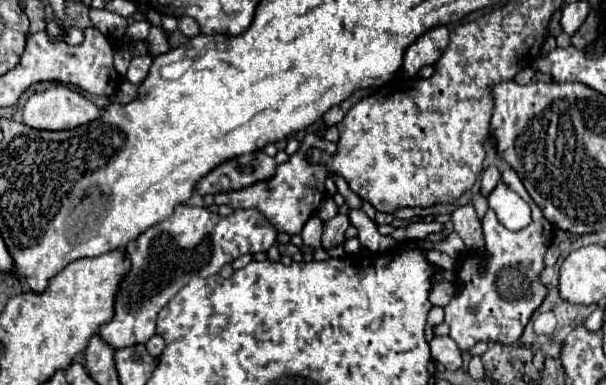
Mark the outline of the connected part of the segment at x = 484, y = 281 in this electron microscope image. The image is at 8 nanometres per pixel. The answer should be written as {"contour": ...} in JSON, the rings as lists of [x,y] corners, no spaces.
{"contour":[[[530,198],[532,224],[520,232],[510,232],[502,228],[492,210],[482,218],[484,250],[470,252],[456,262],[456,282],[458,292],[444,306],[446,324],[450,326],[450,338],[460,350],[470,350],[478,342],[500,342],[514,344],[532,314],[544,302],[548,288],[542,284],[540,276],[544,270],[544,254],[554,242],[554,226],[544,228],[542,210]]]}

